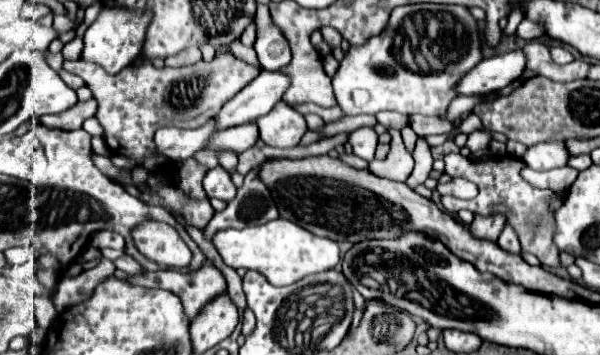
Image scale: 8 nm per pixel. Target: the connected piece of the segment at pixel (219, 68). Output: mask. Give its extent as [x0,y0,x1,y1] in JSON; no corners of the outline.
[64,54,258,178]

